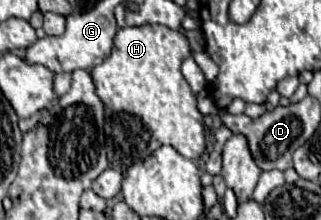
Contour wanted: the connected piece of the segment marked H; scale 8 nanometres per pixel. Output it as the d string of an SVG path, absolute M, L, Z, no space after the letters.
M141 25L141 27L119 29L115 35L111 55L101 65L91 69L97 95L105 105L107 159L115 169L117 167L123 169L151 155L161 145L171 145L177 153L193 161L203 153L205 149L203 115L197 111L197 99L179 71L181 61L187 59L189 55L191 55L191 49L183 33L167 29L165 25Z

